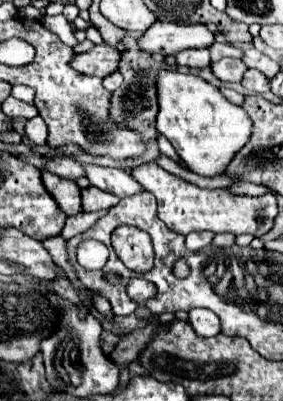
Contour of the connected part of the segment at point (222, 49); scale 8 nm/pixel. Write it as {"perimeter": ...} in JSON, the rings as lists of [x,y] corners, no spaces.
{"perimeter":[[[215,42],[215,44],[209,48],[209,52],[211,52],[211,62],[217,62],[217,60],[221,60],[221,58],[225,58],[225,56],[243,58],[243,52],[241,52],[239,48],[235,48],[235,46],[231,46],[231,44],[219,44],[219,42]]]}

